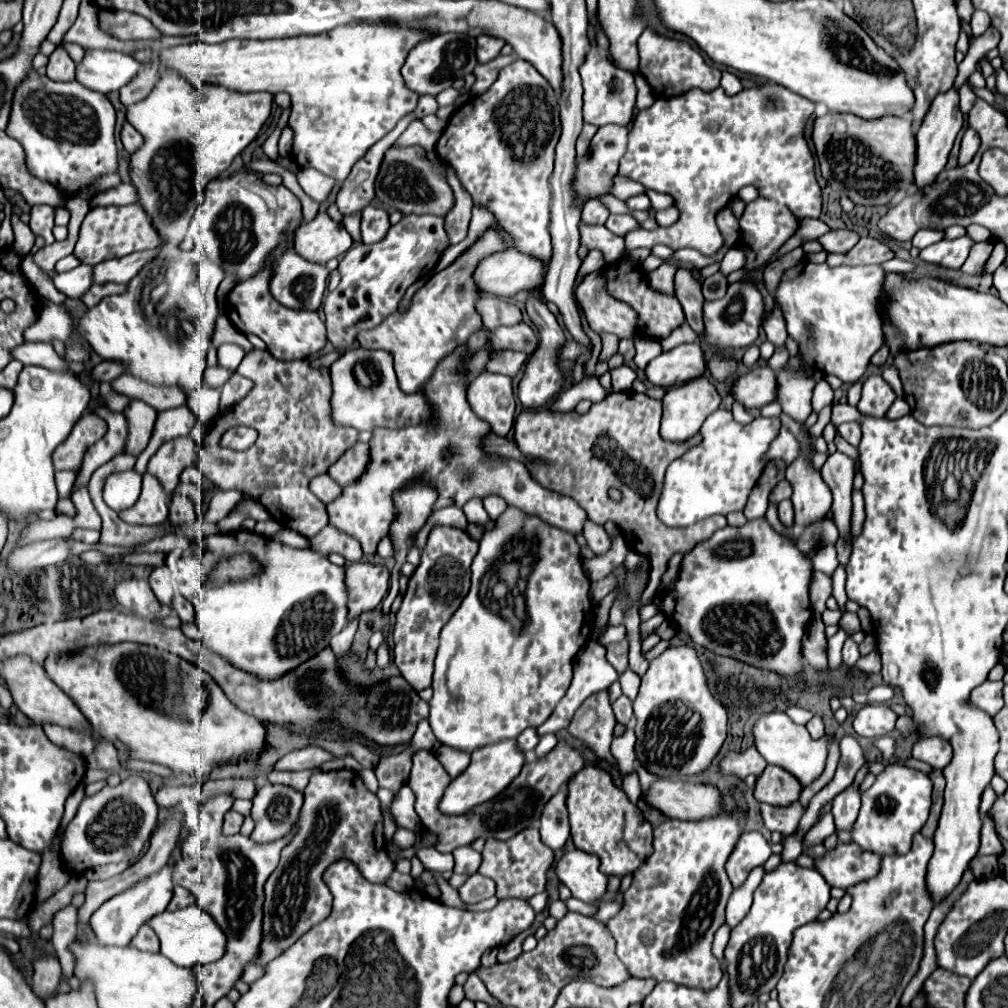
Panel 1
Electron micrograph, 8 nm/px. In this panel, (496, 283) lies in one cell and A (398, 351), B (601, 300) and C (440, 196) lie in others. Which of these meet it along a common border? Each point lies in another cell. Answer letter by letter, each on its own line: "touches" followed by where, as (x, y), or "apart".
A: touches (481, 261)
B: apart
C: apart

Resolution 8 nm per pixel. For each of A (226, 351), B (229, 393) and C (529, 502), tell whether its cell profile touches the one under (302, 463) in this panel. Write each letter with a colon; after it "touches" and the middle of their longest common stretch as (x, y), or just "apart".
A: touches (240, 361)
B: touches (247, 391)
C: touches (327, 513)

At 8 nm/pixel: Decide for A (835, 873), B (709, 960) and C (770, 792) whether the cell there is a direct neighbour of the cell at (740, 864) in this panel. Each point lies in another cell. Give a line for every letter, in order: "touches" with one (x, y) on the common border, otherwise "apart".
A: apart
B: touches (727, 859)
C: apart

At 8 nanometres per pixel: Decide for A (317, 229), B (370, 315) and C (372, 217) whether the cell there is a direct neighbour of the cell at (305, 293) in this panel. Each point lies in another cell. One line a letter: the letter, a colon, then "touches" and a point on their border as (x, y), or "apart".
A: touches (305, 258)
B: touches (323, 299)
C: apart

